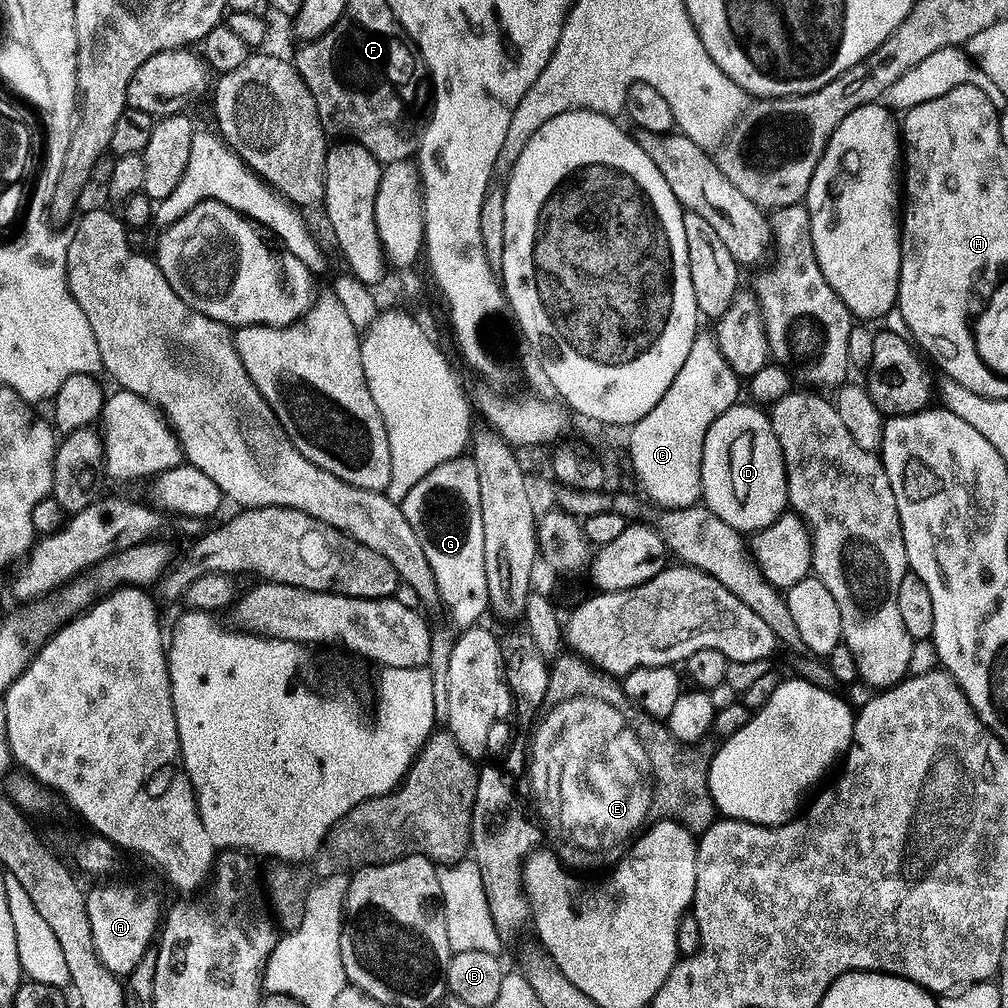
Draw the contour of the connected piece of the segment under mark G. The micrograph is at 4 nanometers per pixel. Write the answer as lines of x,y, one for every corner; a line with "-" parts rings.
471,455
455,456
450,462
442,462
442,466
434,466
410,494
402,501
406,514
406,522
410,522
422,551
426,554
426,562
430,562
430,570
434,574
436,594
439,603
444,603
448,616
459,626
472,626
489,611
488,591
484,581
484,539
482,538
482,498
478,494
478,470

